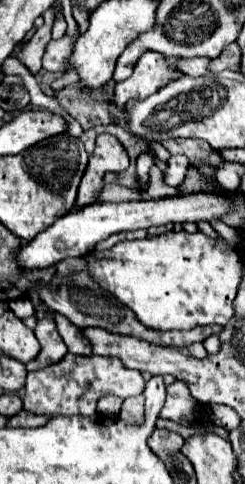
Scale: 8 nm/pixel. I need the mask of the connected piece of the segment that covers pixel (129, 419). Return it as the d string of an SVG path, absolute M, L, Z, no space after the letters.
M137 395L137 397L125 399L119 419L123 419L125 423L131 423L131 425L141 425L145 421L145 397Z

